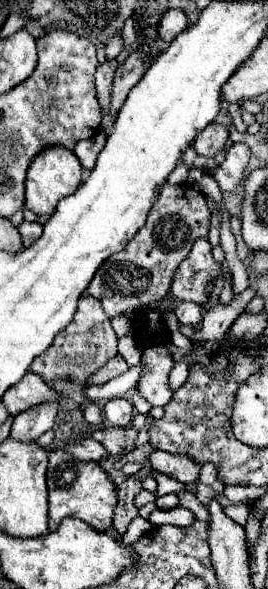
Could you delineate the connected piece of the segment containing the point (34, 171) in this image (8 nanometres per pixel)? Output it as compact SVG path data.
M49 148L33 160L27 172L27 190L25 190L25 206L37 216L51 216L61 198L75 194L81 184L81 164L73 152L65 152L65 148Z

